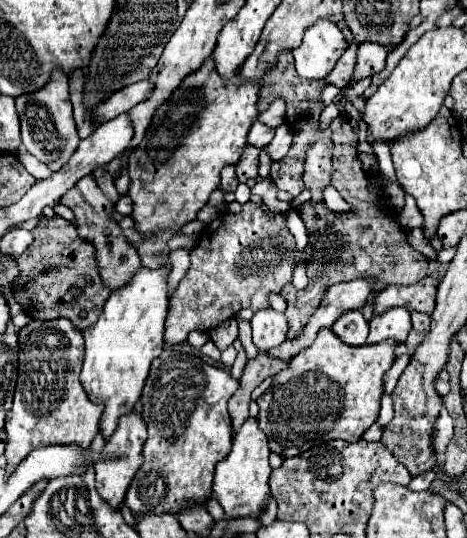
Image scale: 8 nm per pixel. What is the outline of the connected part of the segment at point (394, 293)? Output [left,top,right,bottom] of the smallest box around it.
[375,275,437,313]

